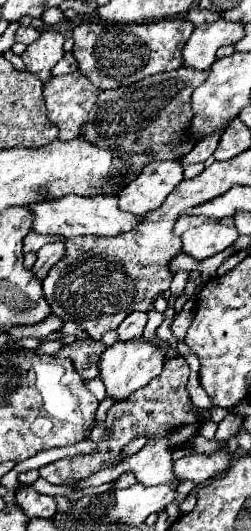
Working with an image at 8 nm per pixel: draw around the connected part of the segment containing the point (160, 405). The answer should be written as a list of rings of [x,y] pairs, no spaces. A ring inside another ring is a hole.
[[[166,358],[164,370],[156,380],[152,380],[142,390],[136,391],[128,397],[128,400],[120,401],[110,408],[110,412],[106,416],[106,422],[104,422],[108,432],[110,432],[110,438],[98,442],[98,452],[96,454],[76,456],[72,460],[68,460],[68,458],[58,460],[54,464],[48,464],[48,466],[40,468],[40,476],[44,480],[48,480],[50,484],[66,484],[66,482],[72,482],[72,480],[88,478],[90,474],[94,474],[102,468],[110,468],[110,466],[120,464],[122,462],[120,452],[122,452],[124,444],[128,444],[130,440],[134,440],[138,436],[148,436],[150,440],[168,438],[172,448],[192,442],[204,420],[190,412],[192,402],[190,402],[190,396],[186,392],[188,376],[190,376],[190,368],[188,368],[188,362],[184,358]]]

